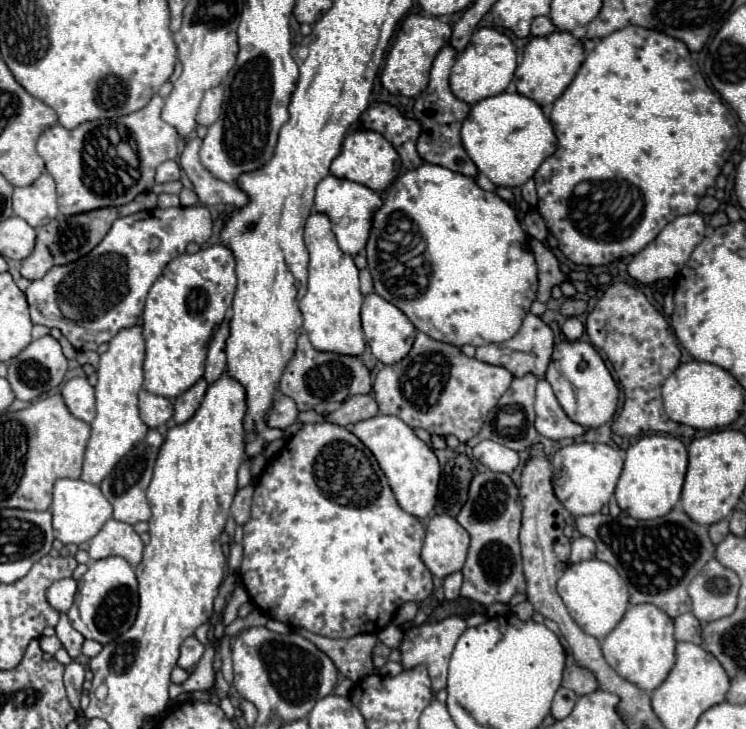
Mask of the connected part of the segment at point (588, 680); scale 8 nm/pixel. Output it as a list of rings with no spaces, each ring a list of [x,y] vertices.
[[[573,663],[563,673],[563,687],[573,689],[581,697],[597,689],[597,679],[593,677],[593,673],[589,673],[589,669],[581,669],[581,665]]]

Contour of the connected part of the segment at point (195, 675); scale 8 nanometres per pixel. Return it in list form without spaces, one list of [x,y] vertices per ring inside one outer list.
[[[209,645],[201,657],[201,661],[197,663],[195,671],[191,673],[191,677],[181,683],[181,685],[171,685],[169,687],[169,693],[171,693],[171,699],[175,699],[179,693],[185,693],[185,691],[205,691],[209,687],[215,685],[215,673],[213,673],[213,657],[215,657],[215,647]]]

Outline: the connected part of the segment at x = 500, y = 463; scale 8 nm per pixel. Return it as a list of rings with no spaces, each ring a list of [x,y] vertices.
[[[481,441],[473,449],[473,457],[495,473],[513,473],[519,465],[519,455],[505,445],[497,445],[495,441]]]

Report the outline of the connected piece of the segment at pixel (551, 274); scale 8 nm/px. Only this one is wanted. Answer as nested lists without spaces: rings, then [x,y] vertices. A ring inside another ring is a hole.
[[[531,239],[531,251],[537,259],[537,267],[539,267],[539,291],[537,291],[537,301],[541,303],[547,303],[549,297],[551,297],[551,287],[553,285],[561,285],[567,281],[567,275],[559,269],[559,261],[557,257],[553,255],[553,251],[537,241],[537,239]]]

